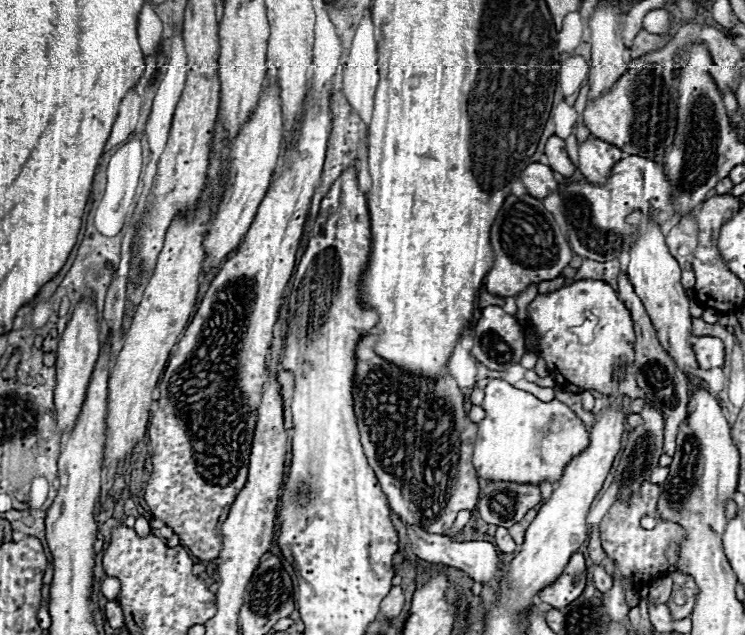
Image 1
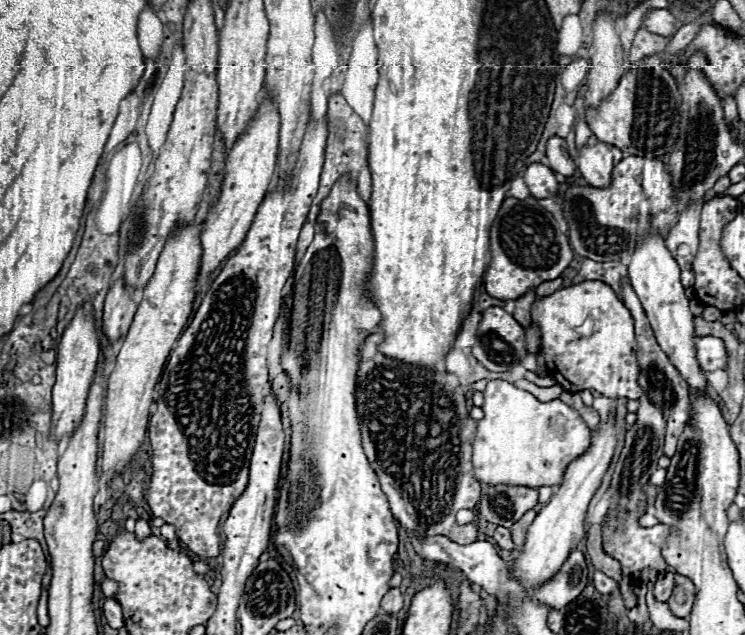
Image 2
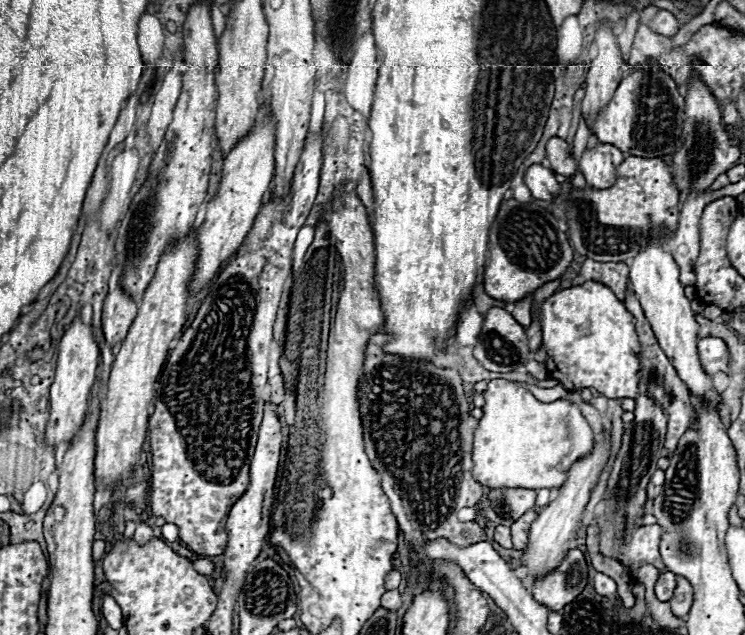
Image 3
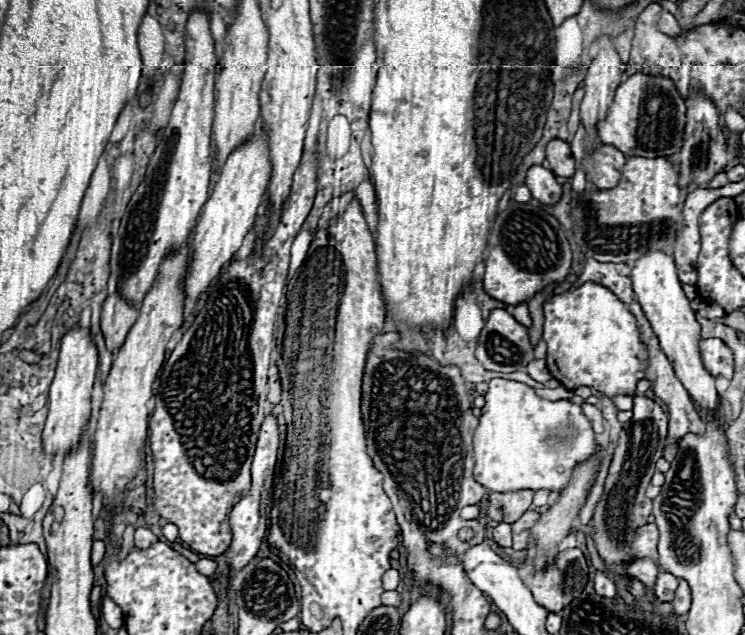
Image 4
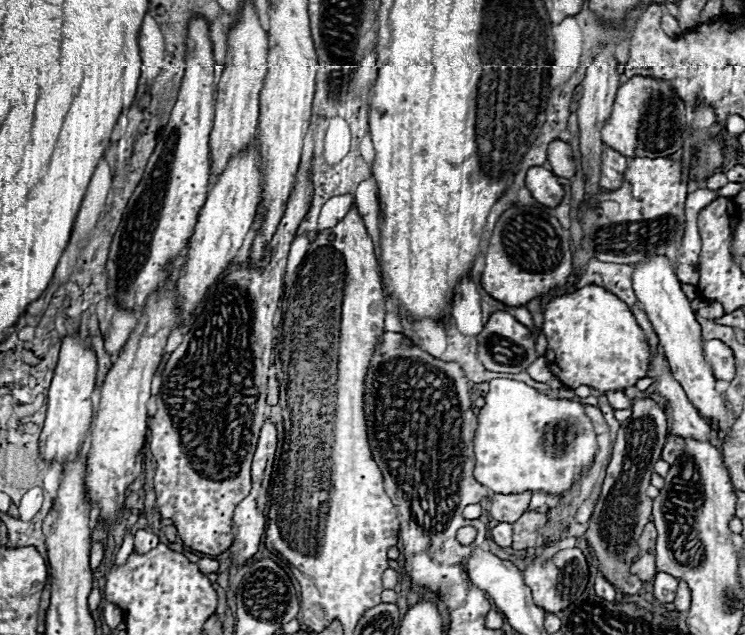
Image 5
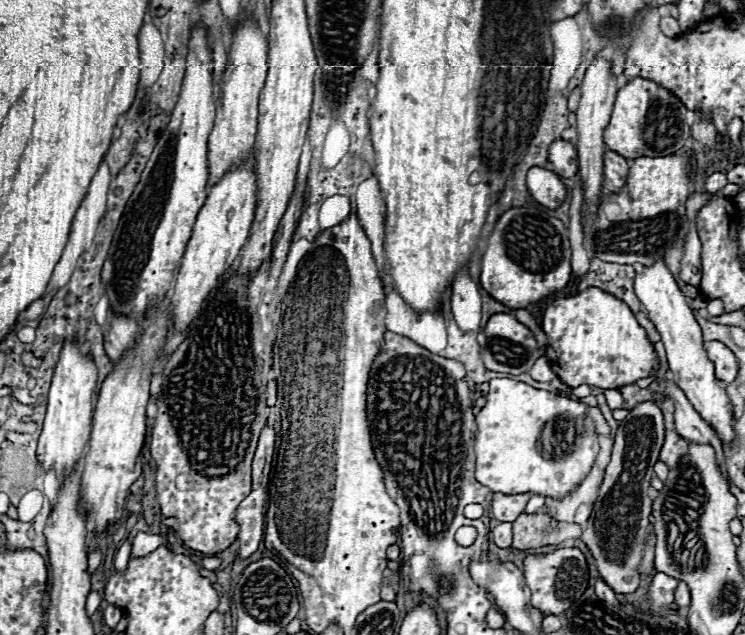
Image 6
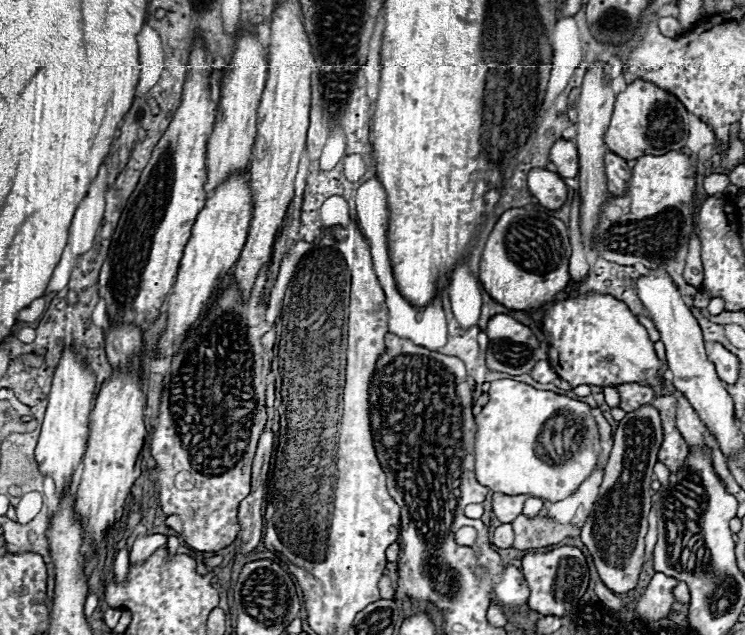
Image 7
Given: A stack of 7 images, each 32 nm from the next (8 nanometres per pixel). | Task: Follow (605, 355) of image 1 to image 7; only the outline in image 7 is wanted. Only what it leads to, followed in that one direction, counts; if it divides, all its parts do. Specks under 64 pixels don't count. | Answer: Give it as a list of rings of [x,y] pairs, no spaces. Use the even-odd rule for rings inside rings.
[[[586,292],[576,298],[566,298],[566,300],[556,300],[546,308],[546,318],[544,318],[544,330],[548,334],[548,360],[554,368],[554,372],[566,380],[572,388],[580,384],[588,386],[620,386],[620,384],[632,384],[640,380],[648,380],[648,386],[660,386],[662,376],[660,368],[662,362],[658,360],[654,352],[654,344],[648,338],[648,332],[636,316],[610,294],[598,294],[598,292]]]

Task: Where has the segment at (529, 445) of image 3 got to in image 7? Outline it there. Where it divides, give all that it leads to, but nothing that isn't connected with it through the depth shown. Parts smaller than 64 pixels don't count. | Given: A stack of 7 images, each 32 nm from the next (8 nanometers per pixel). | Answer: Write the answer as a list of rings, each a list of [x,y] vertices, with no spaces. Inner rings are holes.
[[[492,380],[490,382],[490,400],[476,416],[478,432],[476,432],[476,478],[480,484],[488,486],[492,492],[502,494],[530,494],[550,502],[558,502],[568,498],[596,468],[596,460],[600,456],[600,434],[594,418],[590,416],[590,406],[578,400],[572,400],[562,394],[554,394],[548,390],[536,390],[528,384],[516,380]],[[568,414],[574,418],[578,430],[574,434],[574,442],[568,448],[564,460],[556,464],[544,462],[536,454],[538,436],[544,428],[544,422],[558,416]]]

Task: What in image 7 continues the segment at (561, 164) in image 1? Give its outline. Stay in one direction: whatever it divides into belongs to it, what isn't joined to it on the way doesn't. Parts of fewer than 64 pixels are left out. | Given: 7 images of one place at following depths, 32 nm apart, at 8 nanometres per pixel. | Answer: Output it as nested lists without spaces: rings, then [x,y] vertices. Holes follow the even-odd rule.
[[[556,140],[550,148],[550,162],[562,178],[574,178],[578,174],[578,152],[576,144],[568,140]]]

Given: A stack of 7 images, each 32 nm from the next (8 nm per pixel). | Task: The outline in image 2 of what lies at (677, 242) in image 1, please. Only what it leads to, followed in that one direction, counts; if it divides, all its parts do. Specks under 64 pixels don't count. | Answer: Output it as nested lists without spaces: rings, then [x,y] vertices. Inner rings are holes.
[[[702,198],[700,202],[688,206],[682,214],[678,224],[670,230],[666,238],[666,246],[676,258],[676,262],[682,268],[682,284],[684,288],[694,286],[694,272],[692,272],[692,262],[698,252],[698,212],[702,210],[702,204],[708,198]]]

